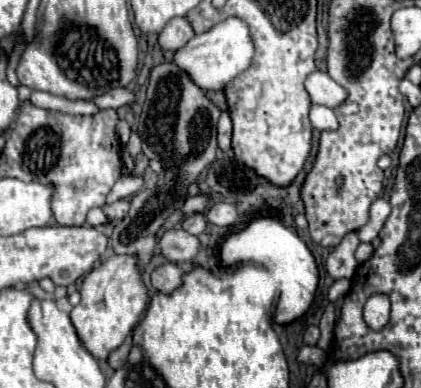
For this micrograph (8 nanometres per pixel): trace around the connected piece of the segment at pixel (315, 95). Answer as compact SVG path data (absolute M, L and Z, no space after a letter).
M312 72L312 74L308 74L304 86L306 86L306 92L310 94L310 100L314 104L336 108L346 98L344 88L340 84L332 82L332 78L328 78L326 72Z

